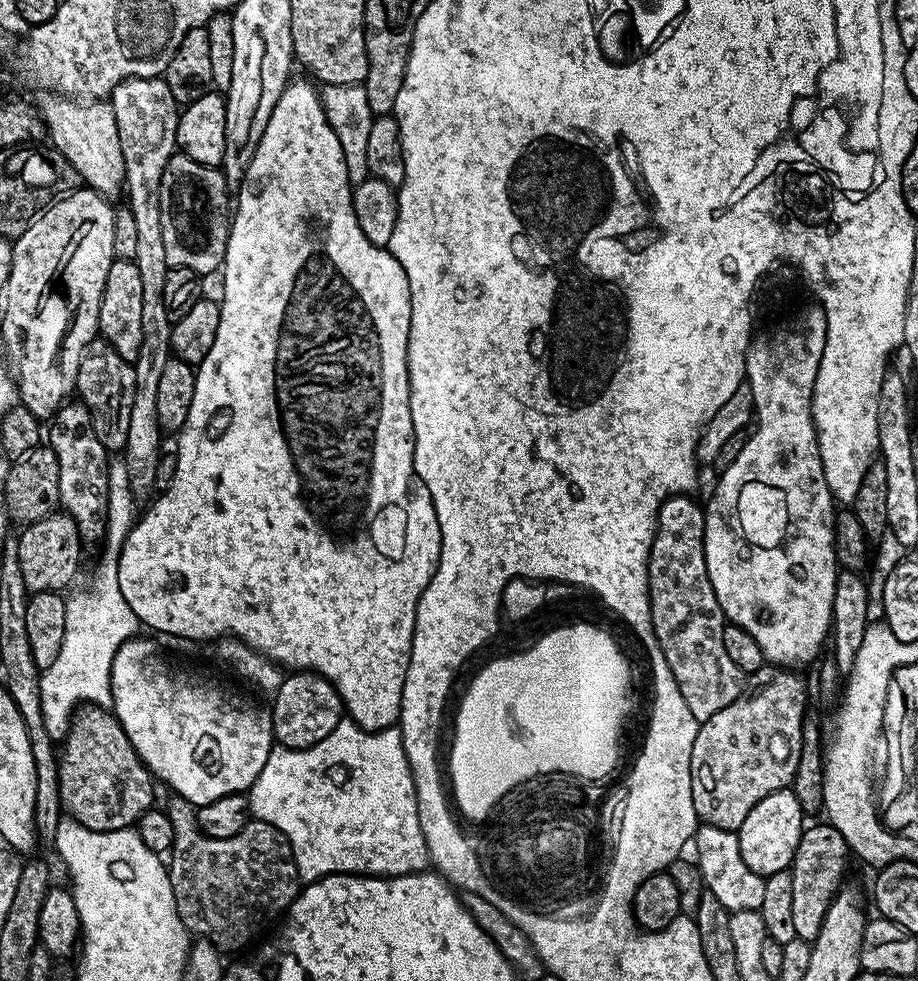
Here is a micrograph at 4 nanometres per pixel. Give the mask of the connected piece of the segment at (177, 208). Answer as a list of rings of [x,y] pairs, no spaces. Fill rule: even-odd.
[[[183,154],[172,155],[166,163],[165,173],[162,174],[160,200],[162,246],[166,246],[168,267],[185,267],[186,270],[194,270],[197,274],[220,270],[226,254],[230,227],[230,189],[224,181],[223,171],[194,162],[194,158]]]

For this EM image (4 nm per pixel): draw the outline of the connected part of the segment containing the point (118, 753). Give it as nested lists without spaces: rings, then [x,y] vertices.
[[[85,703],[83,706],[77,707],[62,743],[64,743],[64,748],[62,744],[58,752],[60,806],[71,819],[90,830],[113,832],[133,827],[140,819],[140,815],[153,807],[154,777],[138,758],[130,738],[126,738],[115,715],[112,715],[105,707],[99,707],[93,703]]]

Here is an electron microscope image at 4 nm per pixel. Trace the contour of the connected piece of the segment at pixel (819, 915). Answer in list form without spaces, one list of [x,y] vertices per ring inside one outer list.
[[[821,822],[805,827],[802,838],[798,842],[798,850],[792,859],[792,917],[796,939],[815,940],[818,930],[822,926],[822,918],[826,918],[826,910],[845,883],[844,871],[848,868],[850,853],[848,844],[834,830],[834,826]]]

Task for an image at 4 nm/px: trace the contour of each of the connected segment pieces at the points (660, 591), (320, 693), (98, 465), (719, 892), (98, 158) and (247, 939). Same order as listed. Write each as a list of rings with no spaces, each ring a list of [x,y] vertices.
[[[691,495],[671,496],[660,508],[656,516],[656,537],[650,546],[648,559],[648,597],[650,598],[650,618],[654,626],[654,634],[666,654],[666,662],[674,674],[674,682],[678,682],[678,690],[682,690],[682,698],[686,698],[686,706],[690,706],[690,714],[698,721],[714,718],[718,710],[726,710],[730,702],[734,702],[746,688],[746,673],[734,666],[730,654],[726,654],[726,646],[722,646],[724,633],[724,611],[718,606],[718,598],[714,594],[714,586],[710,586],[710,578],[706,570],[706,554],[704,553],[704,508]]]
[[[307,670],[285,675],[271,700],[272,735],[282,748],[309,748],[322,742],[345,715],[344,703],[340,701],[336,687],[324,676]]]
[[[68,402],[51,417],[52,429],[47,429],[46,440],[58,458],[58,490],[63,511],[76,520],[81,541],[98,545],[105,539],[107,522],[108,466],[110,453],[98,442],[90,414],[79,402]]]
[[[700,824],[694,837],[694,848],[695,844],[694,863],[700,868],[707,892],[714,894],[714,898],[718,898],[718,902],[722,902],[722,906],[731,913],[760,909],[762,897],[766,895],[765,877],[754,874],[754,870],[746,866],[739,835],[730,830],[718,830],[718,826]]]
[[[48,94],[45,97],[40,106],[38,105],[38,112],[43,117],[51,147],[61,152],[72,163],[87,187],[93,190],[123,189],[125,179],[122,149],[119,146],[114,110],[110,104],[100,98],[92,98],[85,102],[80,98],[69,98],[59,94]]]
[[[255,818],[249,819],[244,828],[230,838],[206,836],[192,822],[177,823],[167,865],[178,918],[182,918],[193,937],[210,941],[224,954],[246,947],[276,915],[287,913],[302,887],[296,857],[288,839],[274,826]]]

